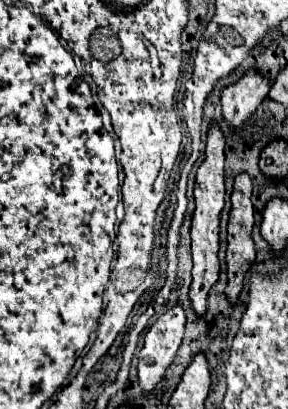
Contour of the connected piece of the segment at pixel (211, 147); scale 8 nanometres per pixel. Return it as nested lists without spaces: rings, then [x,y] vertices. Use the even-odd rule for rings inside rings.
[[[212,123],[208,129],[208,141],[206,141],[206,157],[196,173],[196,187],[194,187],[194,199],[196,209],[192,213],[192,285],[190,285],[190,299],[198,315],[206,311],[206,297],[210,287],[218,281],[220,261],[218,261],[218,223],[220,223],[220,211],[224,207],[224,135],[218,127],[218,123]]]

